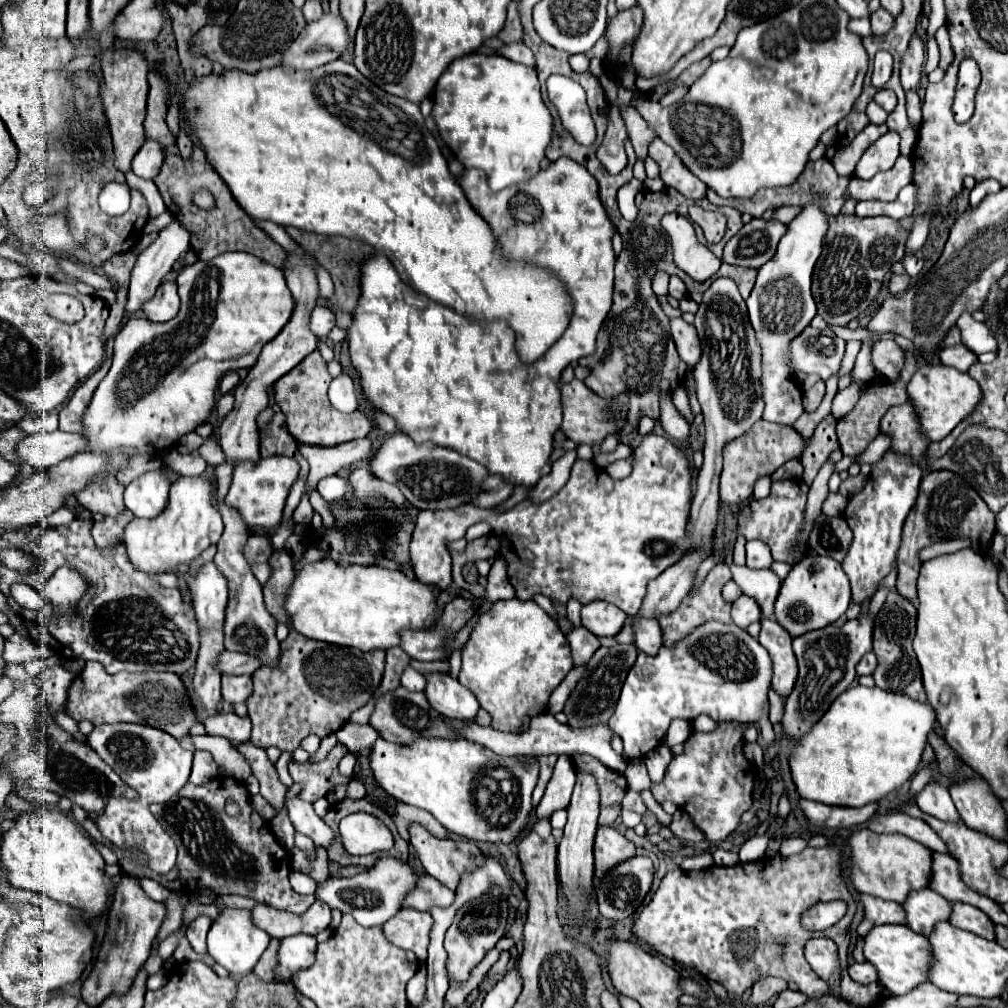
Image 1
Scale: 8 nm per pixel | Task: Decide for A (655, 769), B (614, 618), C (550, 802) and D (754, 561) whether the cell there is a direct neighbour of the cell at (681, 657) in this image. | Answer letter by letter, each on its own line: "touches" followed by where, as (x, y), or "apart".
A: touches (656, 747)
B: apart
C: apart
D: apart

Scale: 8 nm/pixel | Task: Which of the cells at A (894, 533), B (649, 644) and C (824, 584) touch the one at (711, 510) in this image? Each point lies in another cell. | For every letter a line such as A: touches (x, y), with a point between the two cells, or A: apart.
A: apart
B: touches (647, 617)
C: apart

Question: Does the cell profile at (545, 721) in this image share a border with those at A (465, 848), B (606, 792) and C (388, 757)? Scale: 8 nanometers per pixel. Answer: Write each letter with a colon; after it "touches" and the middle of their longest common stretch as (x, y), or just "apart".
A: apart
B: touches (600, 761)
C: touches (487, 747)

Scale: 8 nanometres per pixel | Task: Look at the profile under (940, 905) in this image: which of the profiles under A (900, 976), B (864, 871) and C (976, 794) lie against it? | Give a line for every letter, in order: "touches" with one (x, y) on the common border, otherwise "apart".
A: touches (914, 931)
B: touches (911, 892)
C: apart

